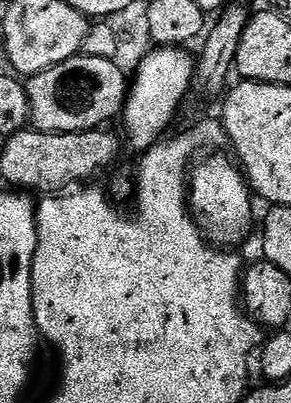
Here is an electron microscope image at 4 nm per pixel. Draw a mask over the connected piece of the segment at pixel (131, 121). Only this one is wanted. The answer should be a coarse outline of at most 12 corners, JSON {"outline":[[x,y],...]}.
{"outline":[[152,48],[134,74],[121,122],[139,151],[168,132],[197,61]]}

